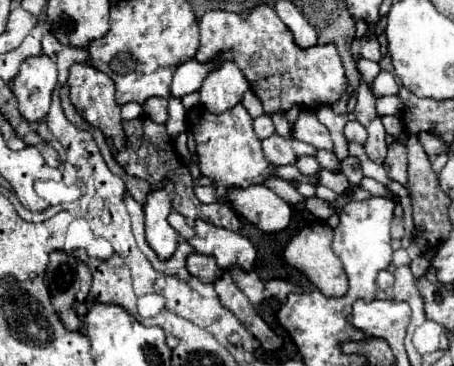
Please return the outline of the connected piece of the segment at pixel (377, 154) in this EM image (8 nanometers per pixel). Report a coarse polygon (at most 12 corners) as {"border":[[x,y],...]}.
{"border":[[381,119],[369,123],[365,143],[367,157],[383,163],[387,155],[385,129]]}

